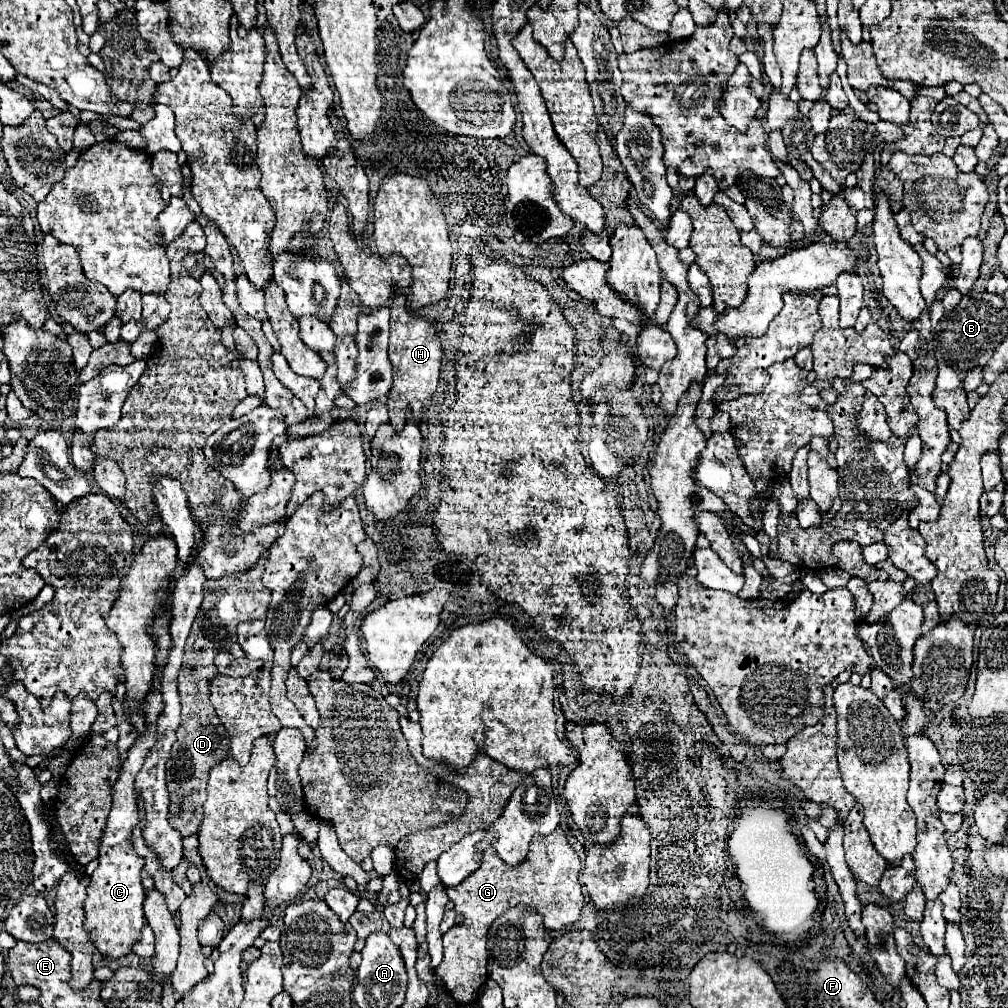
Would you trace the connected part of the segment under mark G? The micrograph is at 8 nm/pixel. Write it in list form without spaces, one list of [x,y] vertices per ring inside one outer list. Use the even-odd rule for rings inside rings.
[[[561,828],[545,838],[535,838],[527,862],[519,866],[507,866],[495,850],[483,854],[481,868],[467,876],[461,884],[447,888],[449,900],[455,904],[455,912],[463,916],[461,924],[455,924],[443,934],[443,962],[435,968],[435,974],[443,980],[445,990],[455,998],[459,1006],[473,1006],[479,994],[479,986],[487,982],[487,930],[495,918],[509,908],[525,906],[543,916],[547,930],[561,930],[577,922],[583,908],[583,894],[579,884],[581,860],[567,844]]]

